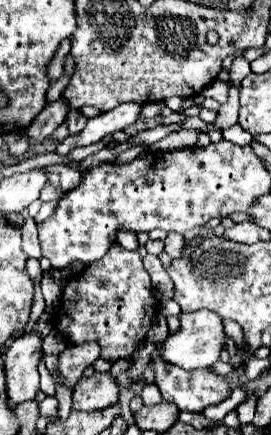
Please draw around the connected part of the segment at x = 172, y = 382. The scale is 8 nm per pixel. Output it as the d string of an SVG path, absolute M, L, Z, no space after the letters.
M154 356L156 386L166 402L174 402L180 410L202 412L210 404L222 402L230 394L230 386L210 368L206 370L182 370L172 364L164 364Z

